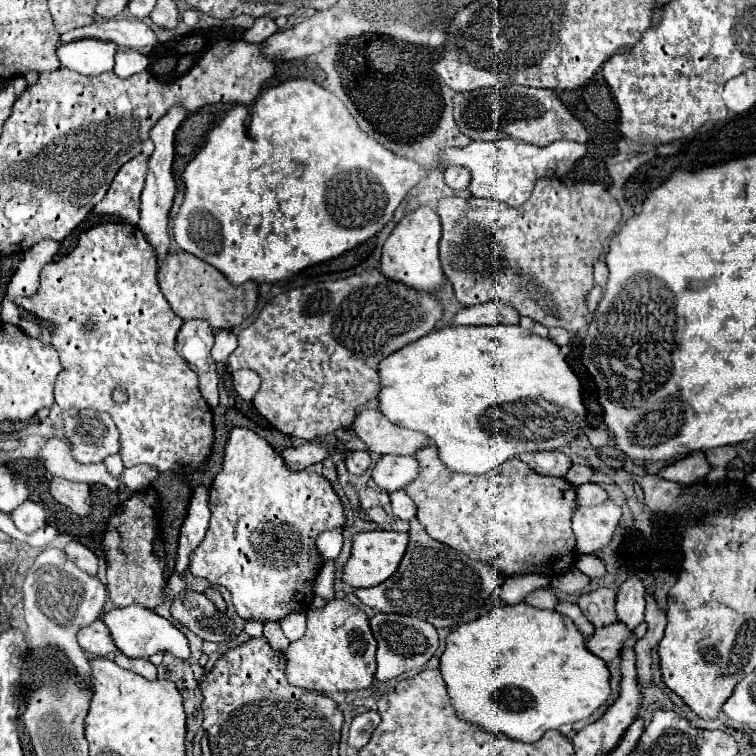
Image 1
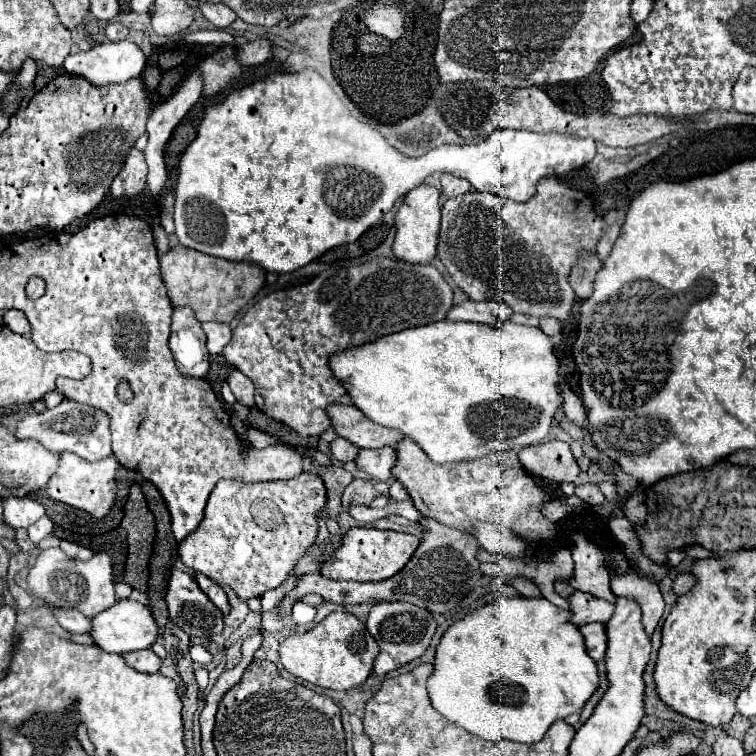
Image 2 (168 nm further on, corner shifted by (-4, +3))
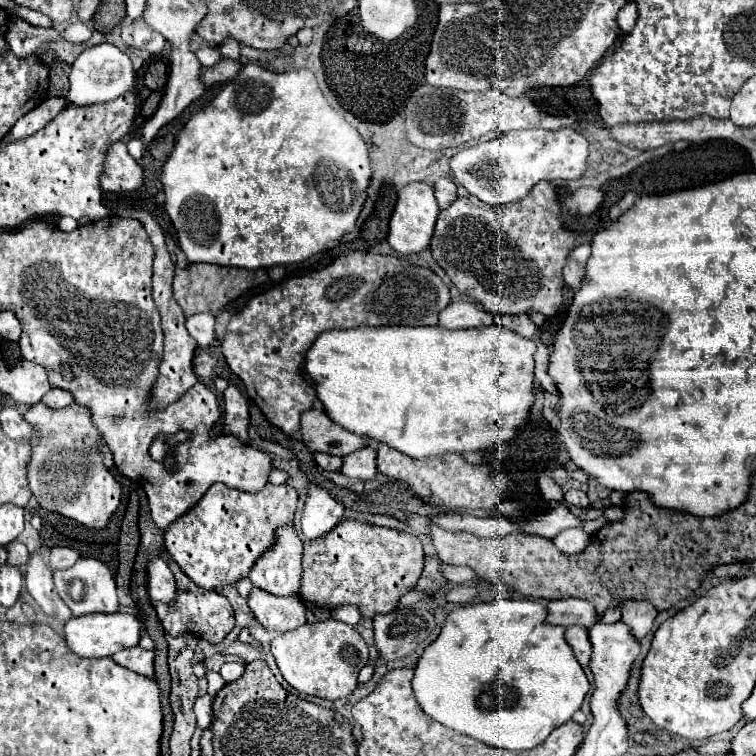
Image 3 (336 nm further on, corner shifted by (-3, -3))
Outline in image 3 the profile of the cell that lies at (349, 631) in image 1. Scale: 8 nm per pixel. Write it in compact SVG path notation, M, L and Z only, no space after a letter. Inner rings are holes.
M335 619L315 625L305 623L299 629L277 635L271 641L271 655L275 657L281 675L293 689L331 701L347 697L355 691L359 685L357 675L369 661L369 649L355 627Z

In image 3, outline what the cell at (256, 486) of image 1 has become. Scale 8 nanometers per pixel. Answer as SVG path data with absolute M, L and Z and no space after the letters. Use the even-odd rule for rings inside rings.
M211 485L199 505L175 521L165 531L165 547L183 573L203 589L219 585L235 585L251 573L263 551L271 549L277 539L277 529L293 525L299 493L283 485L267 485L259 493L245 493L225 485Z

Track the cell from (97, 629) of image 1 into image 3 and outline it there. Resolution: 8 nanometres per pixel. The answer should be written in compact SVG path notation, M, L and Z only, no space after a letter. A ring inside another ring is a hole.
M39 549L29 559L29 567L27 567L27 577L25 579L27 579L25 585L27 585L29 595L37 601L37 605L43 609L45 615L55 617L61 623L67 623L67 619L73 619L71 609L63 603L63 599L57 595L57 591L53 587L51 569L49 569L49 565L45 565L41 561Z

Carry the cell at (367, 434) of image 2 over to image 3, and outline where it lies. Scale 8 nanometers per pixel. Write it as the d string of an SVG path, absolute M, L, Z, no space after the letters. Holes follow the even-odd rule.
M309 409L301 415L301 433L303 443L309 449L341 457L355 453L359 447L375 445L371 439L349 433L347 429L341 429L339 423L331 423L323 409Z

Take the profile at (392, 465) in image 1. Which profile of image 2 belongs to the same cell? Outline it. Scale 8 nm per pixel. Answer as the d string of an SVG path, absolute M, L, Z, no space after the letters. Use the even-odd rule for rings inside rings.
M380 447L380 449L360 449L354 463L360 471L368 473L374 479L390 479L392 477L392 465L396 461L396 451L392 447Z

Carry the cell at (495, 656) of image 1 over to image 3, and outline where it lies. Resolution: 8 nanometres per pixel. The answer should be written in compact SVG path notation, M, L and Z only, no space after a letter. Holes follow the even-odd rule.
M495 599L491 603L479 603L479 605L463 605L459 609L453 609L449 615L447 615L447 621L439 633L439 637L429 645L425 647L417 667L415 667L415 677L413 677L413 691L415 691L415 697L421 705L421 709L431 717L435 719L437 723L453 729L453 731L459 731L459 733L465 733L481 743L487 743L487 745L493 745L493 747L499 747L499 749L509 749L509 751L523 751L523 749L533 749L537 745L541 745L549 733L567 723L571 719L571 715L581 707L587 691L589 691L589 681L583 673L583 669L579 667L579 661L575 659L573 651L571 651L571 645L567 643L565 639L565 627L553 627L553 625L547 625L545 623L545 617L547 617L547 609L539 603L539 601L533 601L533 599Z

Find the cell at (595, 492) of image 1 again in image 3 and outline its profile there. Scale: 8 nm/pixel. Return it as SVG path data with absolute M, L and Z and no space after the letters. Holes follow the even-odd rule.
M569 489L565 493L565 501L569 505L575 505L575 507L587 507L589 505L589 499L587 499L587 493L581 491L581 489Z

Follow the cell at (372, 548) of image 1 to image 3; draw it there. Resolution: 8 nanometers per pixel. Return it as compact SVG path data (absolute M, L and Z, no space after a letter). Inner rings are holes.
M343 521L329 535L305 543L303 547L303 585L301 585L299 595L307 603L329 607L329 609L349 603L349 605L359 605L365 611L365 615L389 613L393 611L397 599L405 595L419 579L421 569L423 569L423 557L425 553L423 553L421 541L415 535L387 529L387 527L367 525L361 521Z

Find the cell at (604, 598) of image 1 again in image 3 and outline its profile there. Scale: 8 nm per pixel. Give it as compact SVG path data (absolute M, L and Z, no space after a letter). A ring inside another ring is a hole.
M567 597L567 599L557 599L549 603L549 615L547 623L549 625L563 625L563 627L593 627L599 621L599 615L595 615L595 607L591 603L577 599L577 597Z

